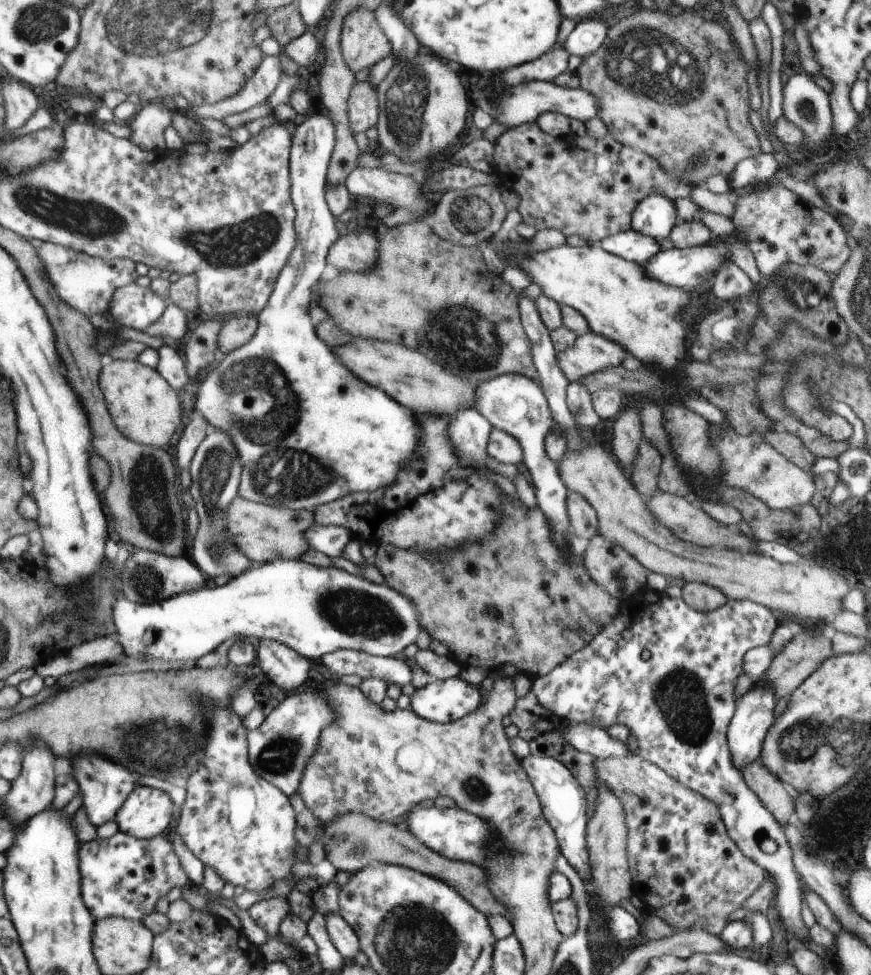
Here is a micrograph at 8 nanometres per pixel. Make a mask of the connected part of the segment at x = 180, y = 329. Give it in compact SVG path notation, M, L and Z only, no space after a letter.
M169 297L166 298L166 303L168 305L163 316L155 324L152 324L145 333L163 337L173 345L185 334L190 334L187 329L187 312Z

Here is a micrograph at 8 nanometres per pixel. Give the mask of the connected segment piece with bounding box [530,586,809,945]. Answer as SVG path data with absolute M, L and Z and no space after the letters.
M644 586L643 589L639 589L637 593L633 594L627 601L620 602L619 612L617 612L614 619L605 625L583 648L575 651L571 654L570 658L566 658L565 662L561 665L557 665L549 673L541 675L540 677L532 678L532 685L530 689L533 691L535 698L541 711L543 713L549 713L559 717L562 720L568 721L571 724L574 723L587 723L599 726L599 728L609 728L611 725L622 724L628 728L631 736L634 736L637 740L638 750L637 754L646 759L647 762L654 763L661 770L666 771L667 775L671 778L678 779L683 786L690 787L691 790L703 795L706 799L710 799L712 803L716 803L718 807L718 813L722 817L722 821L725 823L726 833L730 835L730 838L739 846L742 853L746 855L748 859L752 859L755 863L758 863L767 876L773 880L774 883L774 900L772 904L772 914L774 919L781 922L785 930L793 936L793 940L802 945L802 941L809 945L806 937L809 937L809 929L805 927L803 920L801 919L801 899L803 892L801 892L801 880L797 871L793 865L793 855L790 851L790 845L786 841L786 835L782 831L782 826L775 820L774 815L770 813L763 806L763 803L759 800L758 796L746 785L741 774L739 774L736 768L731 768L731 755L730 750L727 750L727 743L725 742L725 726L731 718L733 712L733 706L735 702L735 696L733 696L733 684L735 684L735 678L739 676L741 672L741 656L745 656L747 649L753 647L760 647L767 645L770 641L771 633L779 625L779 622L771 614L771 610L767 607L761 606L759 603L751 602L750 600L731 600L728 599L725 605L720 606L718 609L707 611L694 611L691 607L688 607L681 598L667 597L664 593L658 594L653 592Z

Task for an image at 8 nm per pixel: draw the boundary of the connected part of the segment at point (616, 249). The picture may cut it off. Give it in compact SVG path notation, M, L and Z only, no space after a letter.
M631 228L602 238L597 245L609 254L640 264L654 257L659 251L659 241Z

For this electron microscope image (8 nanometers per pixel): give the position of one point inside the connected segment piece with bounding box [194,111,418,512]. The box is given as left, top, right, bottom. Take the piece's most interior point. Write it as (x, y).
(308, 431)

